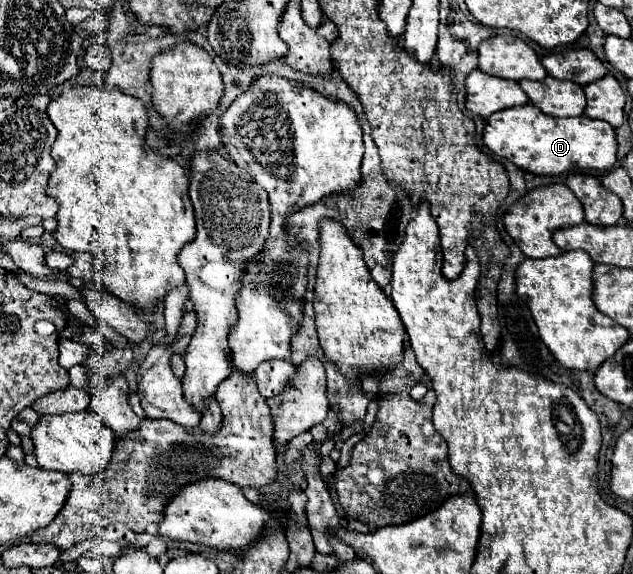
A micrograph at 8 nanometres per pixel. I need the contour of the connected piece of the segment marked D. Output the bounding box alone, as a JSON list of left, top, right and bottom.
[483,103,617,175]

